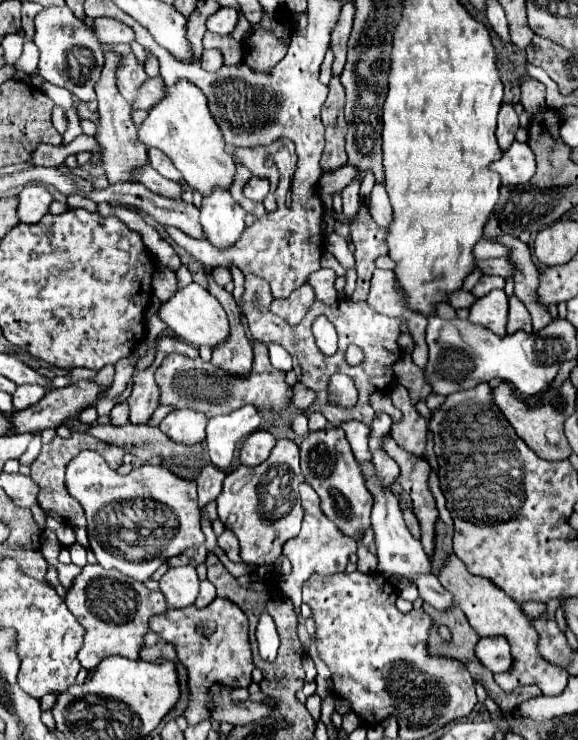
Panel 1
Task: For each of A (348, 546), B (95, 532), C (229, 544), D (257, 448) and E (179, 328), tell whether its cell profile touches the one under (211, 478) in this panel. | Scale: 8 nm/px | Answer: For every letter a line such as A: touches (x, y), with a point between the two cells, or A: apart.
A: apart
B: touches (197, 496)
C: apart
D: apart
E: apart

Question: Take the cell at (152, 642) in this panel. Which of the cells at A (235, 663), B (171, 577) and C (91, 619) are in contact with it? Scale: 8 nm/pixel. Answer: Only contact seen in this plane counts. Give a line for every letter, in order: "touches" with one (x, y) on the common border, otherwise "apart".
A: touches (166, 641)
B: apart
C: touches (143, 644)

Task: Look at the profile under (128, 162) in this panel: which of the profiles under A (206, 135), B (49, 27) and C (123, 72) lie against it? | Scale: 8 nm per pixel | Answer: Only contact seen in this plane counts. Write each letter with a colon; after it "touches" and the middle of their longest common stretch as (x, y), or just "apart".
A: touches (140, 139)
B: touches (98, 77)
C: touches (117, 86)

